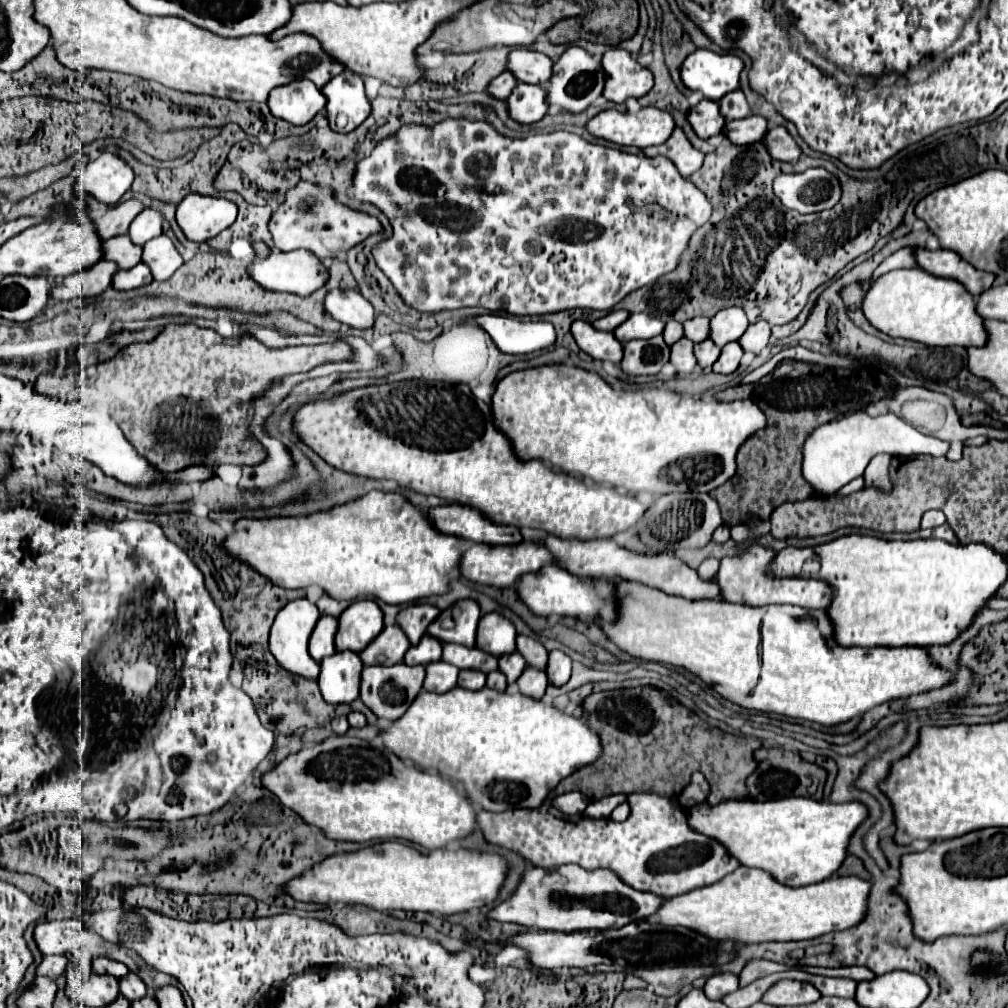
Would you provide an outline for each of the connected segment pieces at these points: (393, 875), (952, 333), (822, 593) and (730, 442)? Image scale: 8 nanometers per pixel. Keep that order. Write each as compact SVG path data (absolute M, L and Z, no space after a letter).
M380 842L374 846L366 846L362 850L356 852L348 852L348 854L334 854L332 858L324 858L324 862L320 862L320 866L314 866L312 870L308 870L308 874L302 874L300 878L292 878L292 882L288 882L288 894L292 894L294 900L298 902L316 902L316 904L364 904L368 908L380 910L380 912L388 912L388 910L410 910L410 912L436 912L440 916L450 916L450 914L458 914L458 912L466 912L472 908L482 908L486 904L492 904L496 900L496 894L504 882L506 876L506 864L504 858L500 858L498 854L480 854L480 852L472 852L472 850L432 850L428 856L420 854L418 850L404 846L400 842Z
M922 268L894 270L872 282L862 298L862 314L880 332L926 346L984 346L988 334L984 320L974 310L974 298L956 280L936 278Z
M758 544L740 552L738 556L724 558L718 570L718 586L722 589L724 600L748 606L762 604L796 604L804 608L826 610L832 598L830 588L820 580L804 580L804 578L772 578L766 576L766 566L774 558L774 552L762 548Z
M538 366L530 370L512 372L506 378L502 378L496 386L496 392L492 396L492 418L496 422L496 428L504 432L504 436L510 438L512 448L516 450L516 456L522 462L528 460L544 460L550 462L554 468L558 468L564 474L578 476L584 480L592 480L598 484L610 484L614 488L626 488L628 492L656 492L656 494L668 494L668 492L710 492L724 482L728 482L736 472L736 452L740 444L752 436L756 430L762 430L766 426L764 412L752 402L752 400L736 400L736 402L718 402L718 400L696 400L696 398L680 398L676 392L670 390L614 390L608 386L598 374L576 368L576 366Z

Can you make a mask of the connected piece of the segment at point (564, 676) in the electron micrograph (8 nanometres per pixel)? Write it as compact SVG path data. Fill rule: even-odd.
M552 650L548 654L548 666L546 666L546 674L548 674L548 682L554 686L564 686L570 680L570 670L572 670L572 660L560 652L560 650Z

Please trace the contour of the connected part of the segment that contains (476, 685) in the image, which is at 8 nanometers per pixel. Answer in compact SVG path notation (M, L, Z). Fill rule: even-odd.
M460 670L460 682L458 684L466 690L480 690L486 684L486 674L482 674L478 670Z

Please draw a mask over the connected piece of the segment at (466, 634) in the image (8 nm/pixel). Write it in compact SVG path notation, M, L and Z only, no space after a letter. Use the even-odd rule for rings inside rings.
M460 600L450 608L450 614L456 622L452 630L442 630L440 620L434 620L426 634L438 638L440 642L456 642L462 646L474 646L476 644L476 626L480 620L480 608L474 600Z

